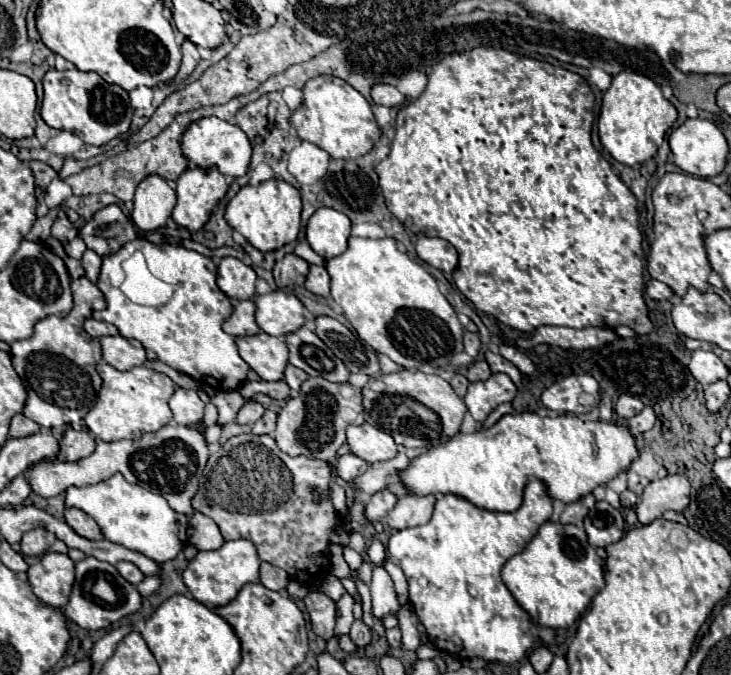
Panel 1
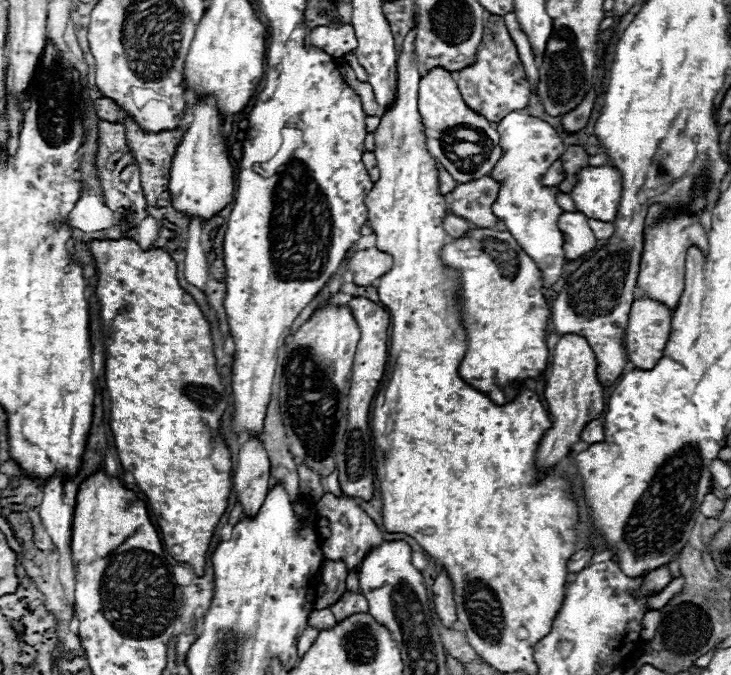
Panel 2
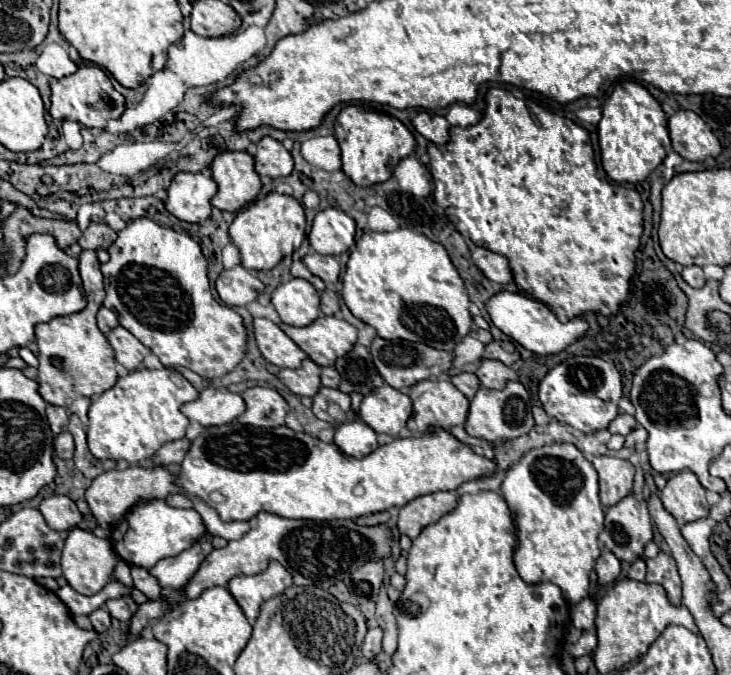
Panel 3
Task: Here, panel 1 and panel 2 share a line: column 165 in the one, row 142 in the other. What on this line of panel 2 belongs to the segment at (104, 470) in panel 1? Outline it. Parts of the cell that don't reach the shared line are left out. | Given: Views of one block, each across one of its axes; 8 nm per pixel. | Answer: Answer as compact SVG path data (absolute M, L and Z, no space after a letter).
M434 68L420 78L418 110L422 114L426 128L428 152L454 176L454 180L470 182L470 180L478 180L480 176L488 176L488 172L494 168L496 160L502 154L498 146L500 136L492 122L488 122L484 116L476 114L466 106L448 70Z

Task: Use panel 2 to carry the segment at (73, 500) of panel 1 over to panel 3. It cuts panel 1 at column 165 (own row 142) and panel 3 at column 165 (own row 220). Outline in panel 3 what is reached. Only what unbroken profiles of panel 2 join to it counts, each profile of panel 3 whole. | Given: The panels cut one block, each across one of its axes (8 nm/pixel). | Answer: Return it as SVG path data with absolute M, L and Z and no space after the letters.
M152 500L146 506L134 506L124 520L112 530L110 542L116 554L130 566L152 568L158 560L166 556L178 556L182 550L196 544L206 534L202 516L188 508L172 508L164 500Z

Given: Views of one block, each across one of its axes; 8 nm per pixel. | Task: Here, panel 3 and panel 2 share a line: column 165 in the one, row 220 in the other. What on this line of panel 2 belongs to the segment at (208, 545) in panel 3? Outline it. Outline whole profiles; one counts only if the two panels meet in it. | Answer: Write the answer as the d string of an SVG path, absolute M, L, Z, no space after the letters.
M564 212L560 216L560 230L564 232L564 256L566 260L576 260L582 254L596 248L598 240L588 226L588 218L582 212Z

